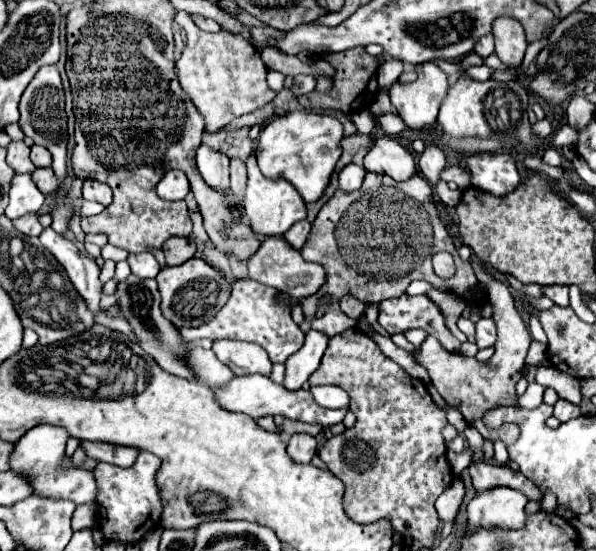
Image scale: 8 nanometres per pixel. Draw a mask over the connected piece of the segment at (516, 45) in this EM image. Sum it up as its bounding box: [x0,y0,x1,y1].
[493,16,527,66]

